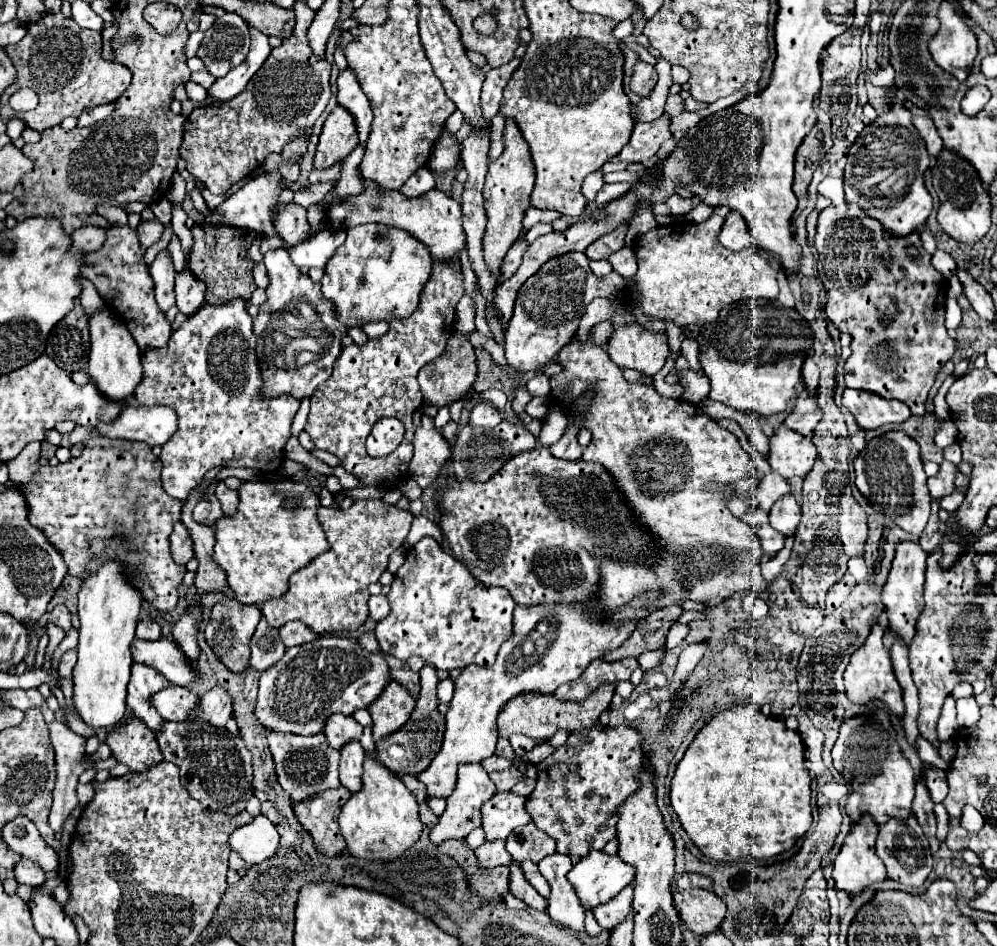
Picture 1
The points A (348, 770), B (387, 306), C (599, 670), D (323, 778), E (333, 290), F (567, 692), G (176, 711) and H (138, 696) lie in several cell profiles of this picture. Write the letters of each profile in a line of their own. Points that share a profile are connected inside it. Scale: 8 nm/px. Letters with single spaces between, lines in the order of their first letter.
A
B E
C F
D
G
H

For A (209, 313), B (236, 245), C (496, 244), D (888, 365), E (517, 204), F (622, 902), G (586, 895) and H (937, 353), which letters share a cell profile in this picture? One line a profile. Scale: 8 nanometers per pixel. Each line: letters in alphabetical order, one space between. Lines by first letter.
A
B
C E
D H
F
G

